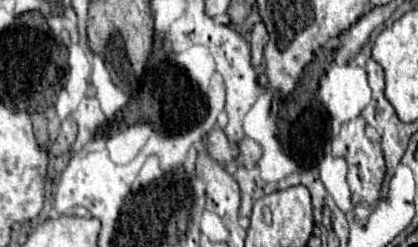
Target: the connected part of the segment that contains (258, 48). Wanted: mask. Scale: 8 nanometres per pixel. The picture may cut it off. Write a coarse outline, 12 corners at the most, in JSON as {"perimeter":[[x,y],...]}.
{"perimeter":[[262,22],[252,28],[252,66],[264,58],[268,32]]}

